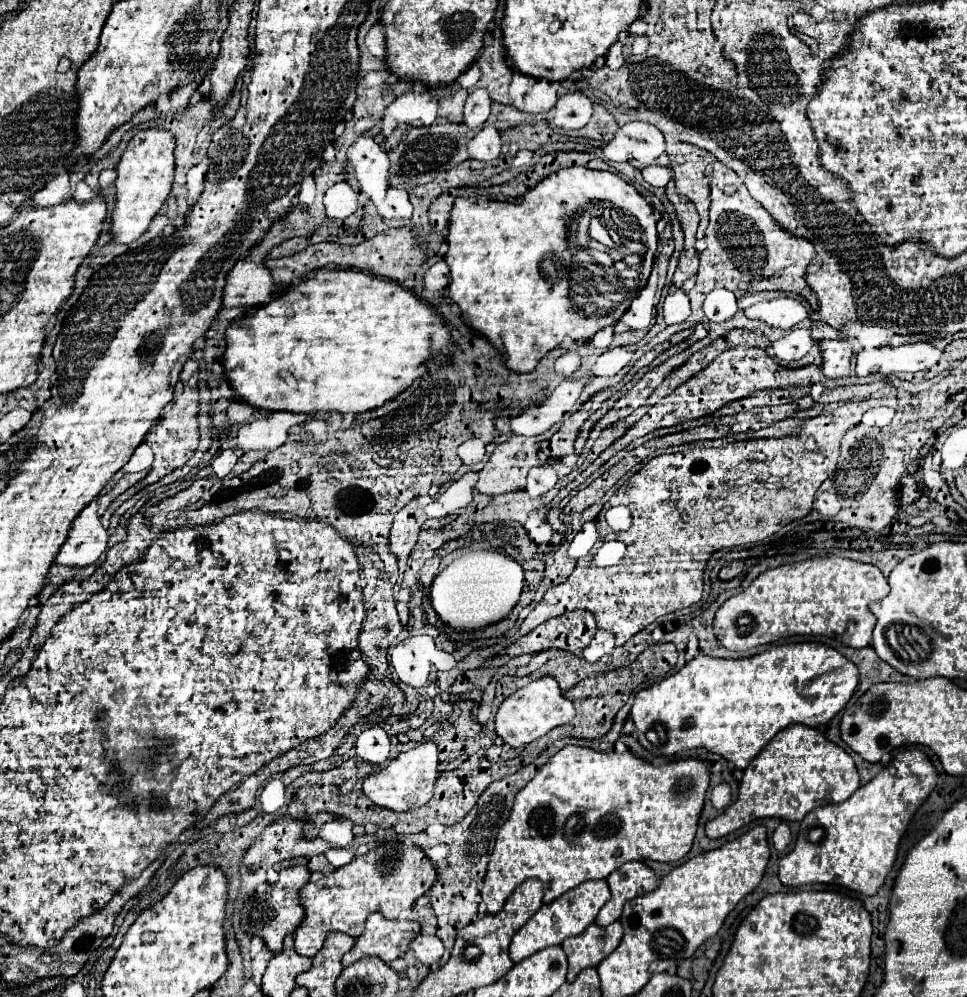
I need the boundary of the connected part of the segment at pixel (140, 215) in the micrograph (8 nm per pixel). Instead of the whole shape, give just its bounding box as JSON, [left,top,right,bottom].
[110,129,174,243]

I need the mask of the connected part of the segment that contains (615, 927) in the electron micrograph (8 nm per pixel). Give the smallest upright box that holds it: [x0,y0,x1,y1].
[562,921,622,981]

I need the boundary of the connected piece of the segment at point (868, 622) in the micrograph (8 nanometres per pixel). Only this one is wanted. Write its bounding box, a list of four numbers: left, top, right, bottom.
[714,555,890,651]

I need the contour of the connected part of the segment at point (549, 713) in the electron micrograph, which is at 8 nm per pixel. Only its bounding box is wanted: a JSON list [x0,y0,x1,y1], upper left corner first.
[494,677,574,747]

